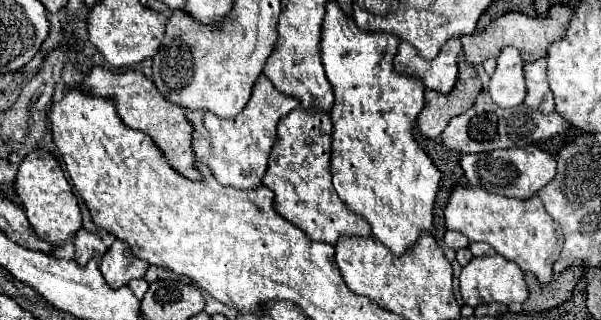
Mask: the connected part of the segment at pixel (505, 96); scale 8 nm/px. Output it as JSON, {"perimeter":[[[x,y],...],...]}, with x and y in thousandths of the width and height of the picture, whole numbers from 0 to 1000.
{"perimeter":[[[839,150],[829,175],[822,231],[815,238],[812,294],[835,338],[855,338],[872,319],[875,263],[869,244],[869,181],[859,150]]]}

